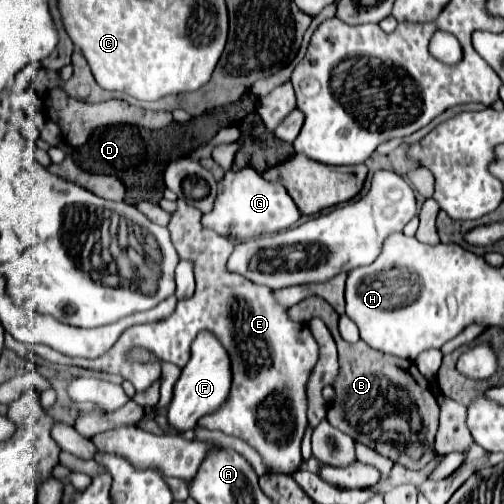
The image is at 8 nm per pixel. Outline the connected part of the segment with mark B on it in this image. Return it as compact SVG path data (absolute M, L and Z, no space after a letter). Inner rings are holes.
M309 297L289 309L293 319L301 315L321 317L329 327L337 349L339 349L339 367L341 373L333 389L337 391L337 401L329 405L327 421L339 431L351 435L357 443L363 443L393 463L403 465L405 469L421 469L435 457L435 433L439 427L439 405L427 385L427 379L419 373L417 365L395 355L385 355L373 351L363 341L351 345L341 339L337 331L339 315L329 303L321 297ZM381 407L381 411L379 411ZM373 409L373 411L371 411ZM377 415L395 415L395 417L377 417Z

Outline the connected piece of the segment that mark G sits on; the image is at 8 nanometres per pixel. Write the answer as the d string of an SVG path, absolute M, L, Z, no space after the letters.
M245 167L241 171L225 173L223 181L219 183L215 207L211 213L203 215L203 225L217 231L219 235L247 241L259 235L271 235L291 229L299 221L299 217L299 209L281 185L265 181L253 167Z

